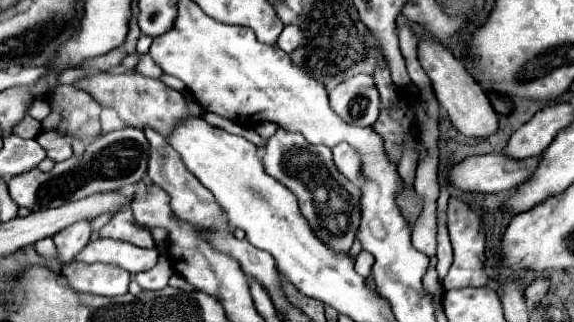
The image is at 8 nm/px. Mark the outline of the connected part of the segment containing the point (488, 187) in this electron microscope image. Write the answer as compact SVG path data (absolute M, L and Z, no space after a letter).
M501 153L497 155L471 155L467 159L463 159L461 163L455 163L449 169L449 185L459 189L459 191L467 191L467 193L501 193L501 191L511 191L517 185L525 183L533 169L537 167L539 157L531 157L525 161L513 161Z

